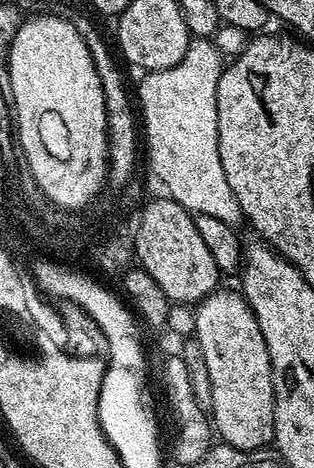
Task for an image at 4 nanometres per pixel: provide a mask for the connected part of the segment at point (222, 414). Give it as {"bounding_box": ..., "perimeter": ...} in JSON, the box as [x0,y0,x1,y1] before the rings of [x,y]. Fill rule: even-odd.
{"bounding_box":[194,288,274,452],"perimeter":[[[217,288],[207,294],[195,307],[196,330],[194,337],[202,346],[206,358],[207,371],[210,372],[210,385],[213,402],[210,407],[211,425],[221,434],[223,441],[239,450],[253,452],[263,451],[273,445],[274,432],[274,384],[270,368],[270,352],[266,352],[266,340],[262,336],[262,328],[258,328],[254,312],[249,308],[243,293],[235,289]]]}

